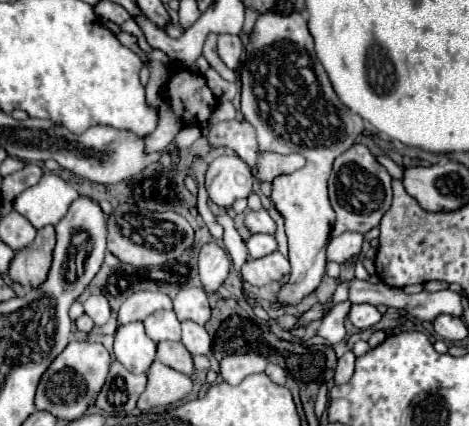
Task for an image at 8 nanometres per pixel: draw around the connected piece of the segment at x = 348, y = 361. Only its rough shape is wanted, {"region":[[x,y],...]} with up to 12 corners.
{"region":[[349,349],[335,367],[335,385],[353,375],[355,355]]}

